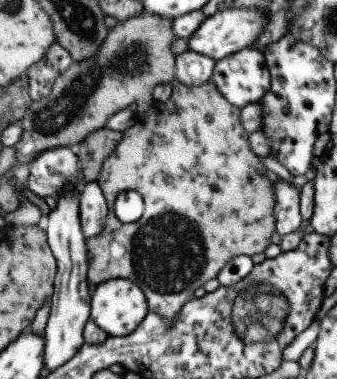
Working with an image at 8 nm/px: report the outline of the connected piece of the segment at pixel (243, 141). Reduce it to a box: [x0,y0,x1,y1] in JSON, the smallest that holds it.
[86,79,276,319]

